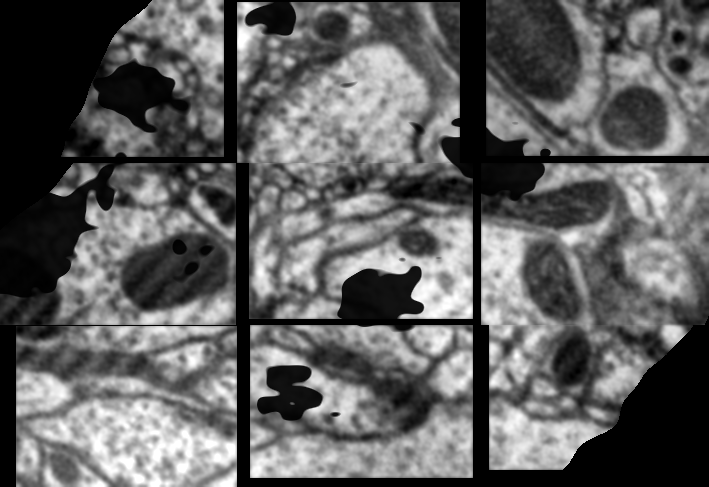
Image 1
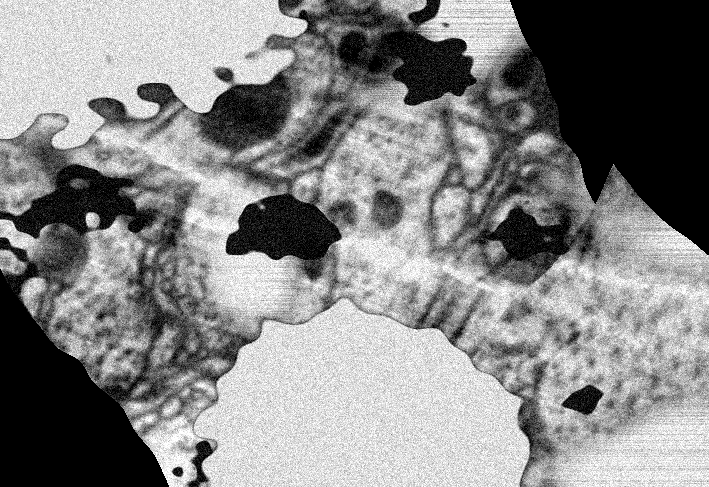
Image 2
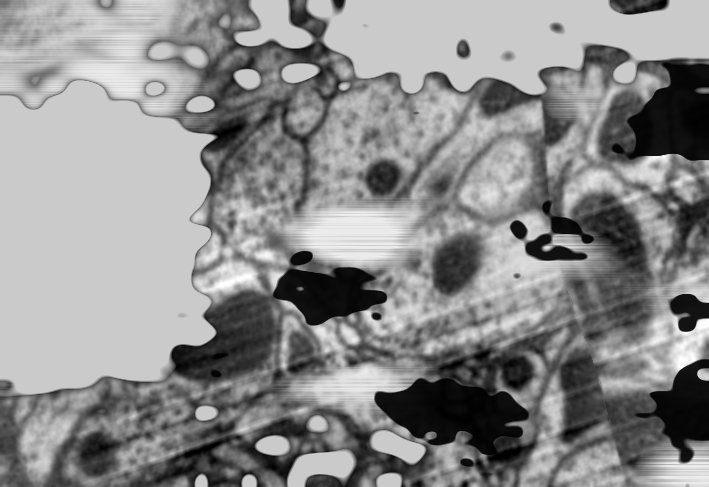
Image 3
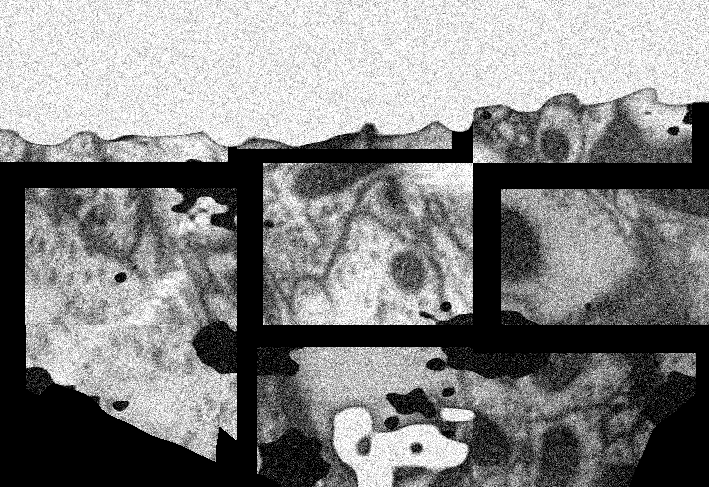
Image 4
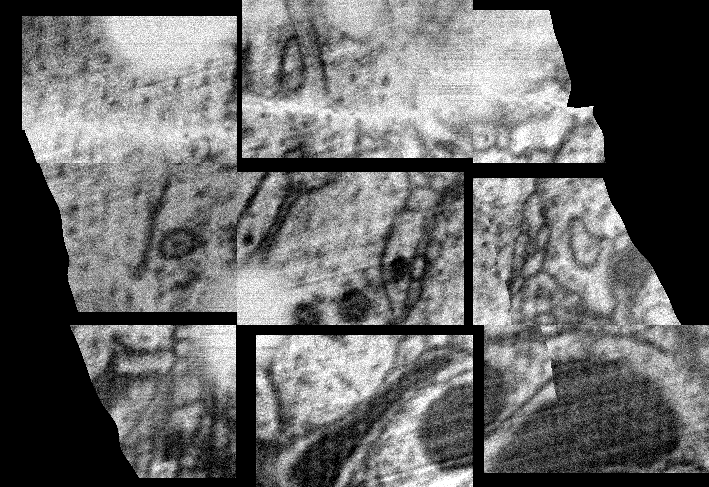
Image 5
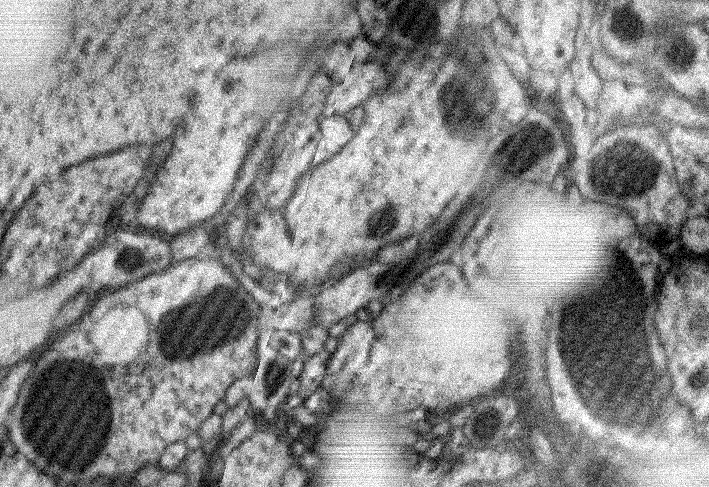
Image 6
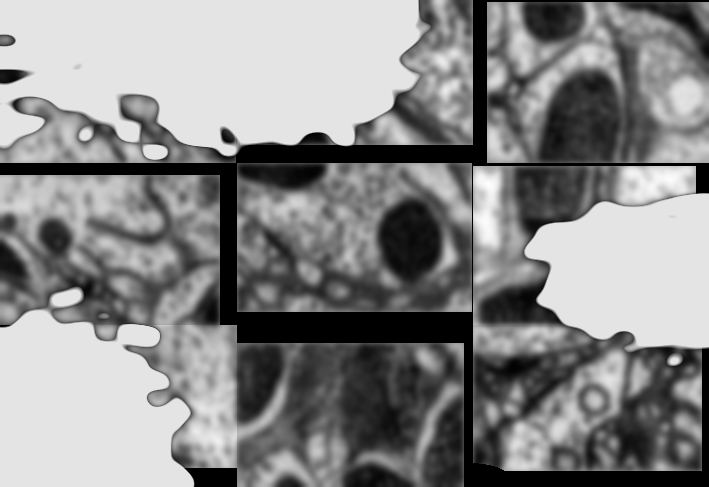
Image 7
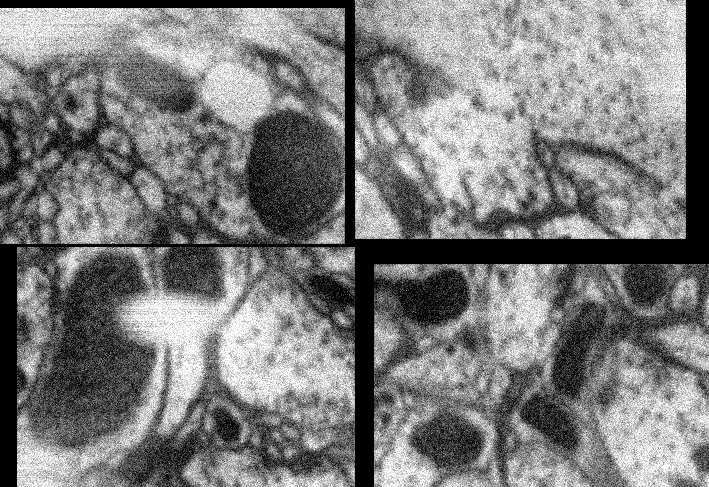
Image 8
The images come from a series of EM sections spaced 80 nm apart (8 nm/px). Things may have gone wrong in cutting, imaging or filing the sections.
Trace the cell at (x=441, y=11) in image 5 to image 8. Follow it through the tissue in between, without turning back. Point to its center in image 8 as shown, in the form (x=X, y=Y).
(x=149, y=187)

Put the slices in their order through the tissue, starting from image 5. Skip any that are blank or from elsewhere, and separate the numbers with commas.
5, 2, 8, 6, 1, 7, 3, 4

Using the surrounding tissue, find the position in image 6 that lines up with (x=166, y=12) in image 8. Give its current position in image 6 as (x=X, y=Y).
(x=190, y=254)

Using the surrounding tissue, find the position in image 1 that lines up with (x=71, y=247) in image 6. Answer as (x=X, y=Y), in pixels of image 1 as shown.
(x=141, y=421)

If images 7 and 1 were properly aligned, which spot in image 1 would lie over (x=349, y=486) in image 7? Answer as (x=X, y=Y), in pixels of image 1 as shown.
(x=608, y=182)

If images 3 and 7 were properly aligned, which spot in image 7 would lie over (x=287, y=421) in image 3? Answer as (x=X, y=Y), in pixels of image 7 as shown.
(x=682, y=398)

